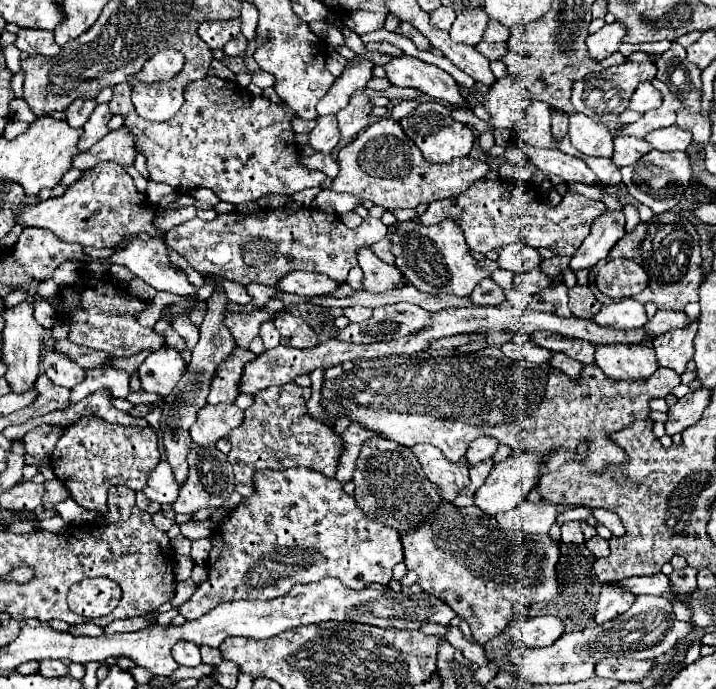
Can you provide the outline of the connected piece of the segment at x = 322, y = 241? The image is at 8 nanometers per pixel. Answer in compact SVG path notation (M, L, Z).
M262 208L252 214L244 212L228 212L218 214L212 222L204 222L196 217L190 222L184 222L174 230L168 232L168 242L176 244L176 252L186 258L186 262L198 270L204 276L218 276L224 280L238 282L242 286L248 286L252 282L274 286L280 278L294 270L306 270L306 272L322 272L328 274L334 280L344 282L350 268L358 264L358 250L364 246L372 246L374 242L382 240L388 232L388 226L382 224L382 220L366 216L364 222L350 230L342 224L342 220L334 214L322 212L318 208L298 208L294 214L286 212L286 208Z

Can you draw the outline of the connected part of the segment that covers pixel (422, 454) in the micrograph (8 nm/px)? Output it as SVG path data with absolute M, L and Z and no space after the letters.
M416 444L412 448L416 454L424 474L438 488L440 496L446 502L452 502L464 486L470 484L469 465L460 462L450 462L440 448L432 444Z

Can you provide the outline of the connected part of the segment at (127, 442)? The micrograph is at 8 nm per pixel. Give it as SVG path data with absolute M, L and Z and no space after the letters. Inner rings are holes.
M86 416L72 424L72 430L64 430L58 440L50 464L60 482L80 506L106 512L106 492L114 484L124 484L134 492L144 490L146 480L160 462L158 437L151 427L136 430L136 426L120 426L104 422L96 416Z

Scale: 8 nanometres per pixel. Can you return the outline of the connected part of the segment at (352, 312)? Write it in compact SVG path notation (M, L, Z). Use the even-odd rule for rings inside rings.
M350 306L350 308L344 308L344 316L350 322L364 322L364 320L368 320L372 316L372 310L364 308L364 306Z

